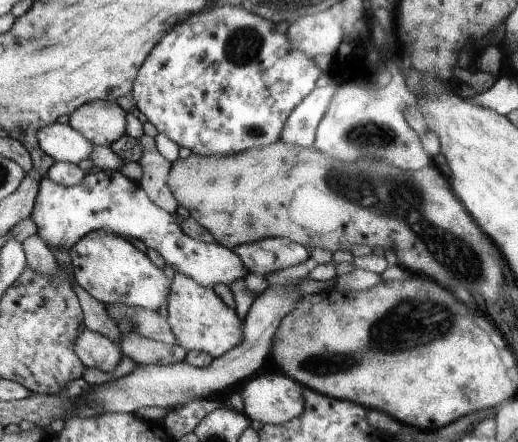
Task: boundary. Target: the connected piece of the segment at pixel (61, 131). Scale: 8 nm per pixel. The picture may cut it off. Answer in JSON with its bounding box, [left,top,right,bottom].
[38,122,96,164]

